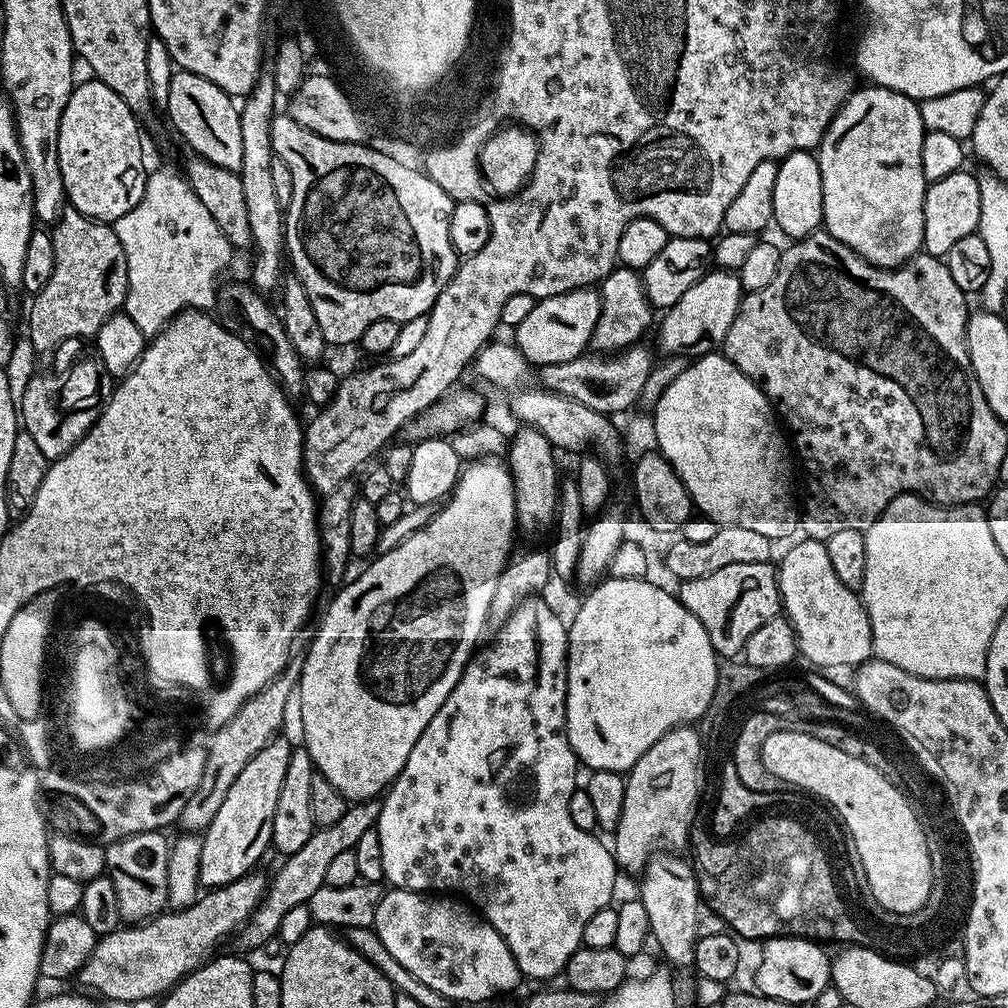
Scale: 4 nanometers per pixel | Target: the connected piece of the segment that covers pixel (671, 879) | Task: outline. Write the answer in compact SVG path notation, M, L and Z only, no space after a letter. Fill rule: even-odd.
M653 855L648 865L644 867L642 873L644 881L640 884L638 899L642 902L642 906L646 906L648 931L654 944L656 940L661 954L670 963L684 968L692 964L694 946L698 939L698 933L702 928L700 919L702 896L700 900L700 888L696 885L697 873L694 871L693 865L691 863L688 865L686 861L679 860L676 856L679 855ZM692 870L694 873L692 873Z

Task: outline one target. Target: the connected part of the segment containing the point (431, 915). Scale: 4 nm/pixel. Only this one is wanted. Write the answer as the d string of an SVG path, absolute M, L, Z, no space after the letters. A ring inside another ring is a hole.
M405 888L385 891L378 902L374 925L378 938L382 938L386 950L390 950L390 954L394 954L394 958L398 958L398 962L402 962L402 966L414 974L414 978L426 982L426 986L446 990L453 1002L468 1000L471 996L500 996L503 992L514 991L522 983L520 967L514 954L510 954L510 946L506 946L502 934L498 934L498 930L494 930L494 926L467 903L448 899L456 898L444 894L411 892Z

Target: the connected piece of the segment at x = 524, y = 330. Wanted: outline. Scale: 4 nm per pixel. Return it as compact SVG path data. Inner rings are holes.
M595 287L575 288L566 294L545 296L537 299L534 310L514 330L514 343L528 363L571 365L572 361L585 355L592 343L594 326L598 324L600 294Z

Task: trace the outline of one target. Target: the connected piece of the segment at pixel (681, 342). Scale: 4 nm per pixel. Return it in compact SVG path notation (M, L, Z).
M723 270L705 272L704 277L698 283L690 286L690 290L686 290L686 294L682 294L682 298L678 298L678 302L674 302L674 306L667 308L661 315L664 316L661 320L659 317L658 328L660 324L660 348L663 351L662 353L687 353L688 356L695 358L704 355L706 352L719 349L730 330L730 322L734 322L734 318L740 313L741 299L742 289L740 287L740 277L737 273Z

